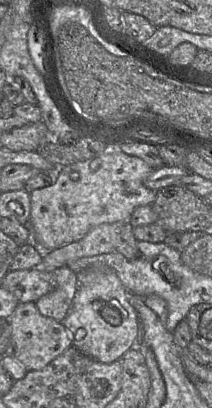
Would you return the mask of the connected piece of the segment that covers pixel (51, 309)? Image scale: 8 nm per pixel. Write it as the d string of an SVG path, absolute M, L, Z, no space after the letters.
M68 267L56 269L54 275L55 288L35 303L43 316L62 322L72 307L77 291L77 275Z

